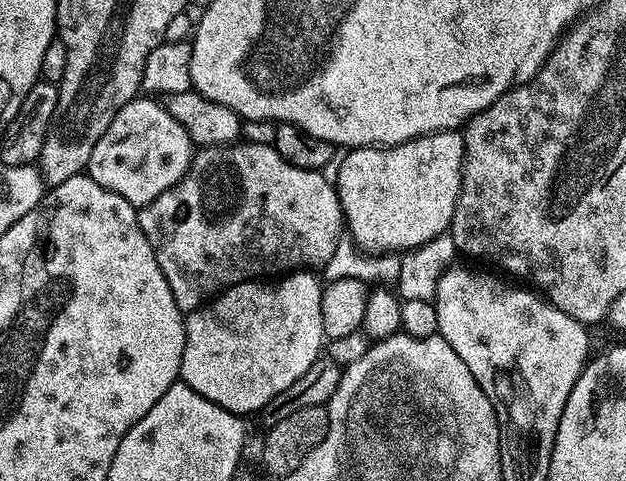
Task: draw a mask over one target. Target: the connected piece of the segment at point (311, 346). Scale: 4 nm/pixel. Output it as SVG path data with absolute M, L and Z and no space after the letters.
M290 272L276 280L240 282L224 290L197 310L188 311L185 319L185 347L181 361L180 381L187 383L199 396L227 408L233 414L256 415L283 388L295 384L311 364L323 354L326 341L321 311L322 283L313 272Z

